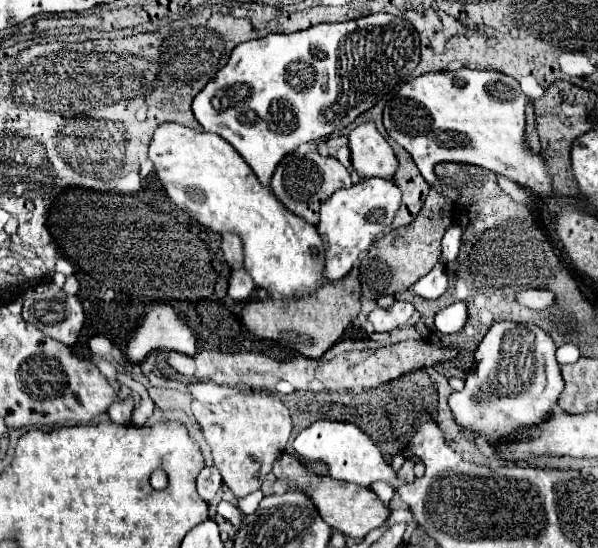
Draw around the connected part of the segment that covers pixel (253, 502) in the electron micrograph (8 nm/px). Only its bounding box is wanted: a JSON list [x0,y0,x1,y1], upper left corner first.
[238,490,262,514]

